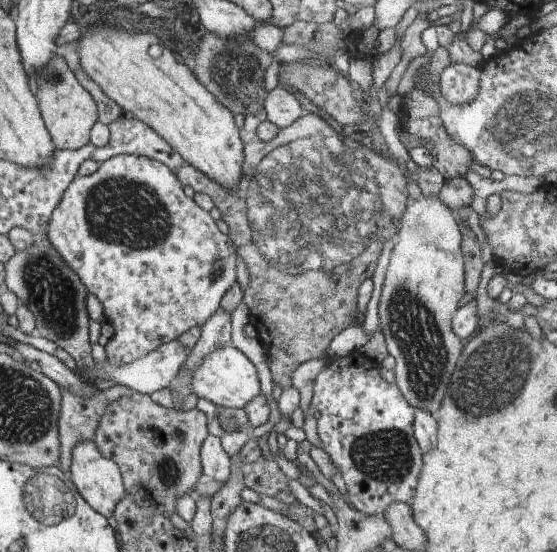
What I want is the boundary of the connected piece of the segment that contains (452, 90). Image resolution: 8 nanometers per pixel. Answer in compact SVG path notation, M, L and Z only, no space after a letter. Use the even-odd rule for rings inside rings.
M453 63L441 73L438 80L440 93L452 105L475 101L480 89L480 67Z

